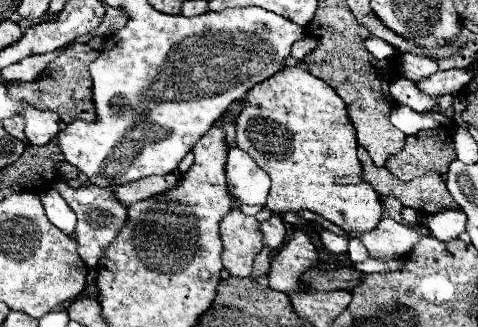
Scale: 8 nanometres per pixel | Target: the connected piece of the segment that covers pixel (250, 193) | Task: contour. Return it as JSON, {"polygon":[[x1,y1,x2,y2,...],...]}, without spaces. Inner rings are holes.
{"polygon":[[232,148,226,160,226,188,240,204,264,206,270,180,262,168,256,168,256,162,246,152]]}

